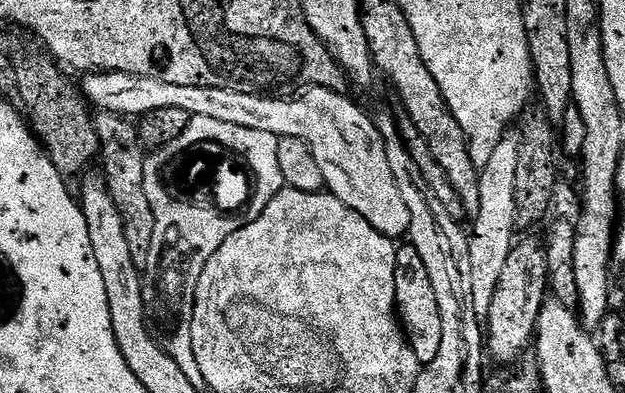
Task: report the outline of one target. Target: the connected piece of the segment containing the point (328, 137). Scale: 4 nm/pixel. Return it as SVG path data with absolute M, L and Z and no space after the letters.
M101 71L98 73L88 74L81 83L81 93L86 99L86 102L99 111L112 111L115 115L124 117L142 117L153 113L157 109L185 109L185 113L197 117L213 117L216 121L226 121L228 125L241 125L244 129L257 129L261 133L273 133L279 136L280 139L285 137L297 137L301 141L305 141L309 145L309 149L313 149L313 158L317 161L317 166L321 168L321 177L323 178L324 188L330 194L338 197L345 205L349 205L349 209L353 209L357 213L361 213L361 217L365 217L365 221L369 221L369 225L373 225L373 229L377 229L377 233L388 235L393 240L398 240L399 235L406 236L409 232L409 209L405 206L405 201L401 201L401 193L397 193L397 181L393 181L393 173L389 169L389 157L385 157L385 141L381 137L381 133L375 128L375 120L369 114L366 115L357 104L351 99L346 99L339 89L330 87L308 87L296 99L279 99L283 97L272 97L267 93L254 95L253 93L241 93L237 89L217 89L216 87L203 87L201 85L168 85L165 81L153 81L153 77L137 77L129 73L117 73L116 71Z

